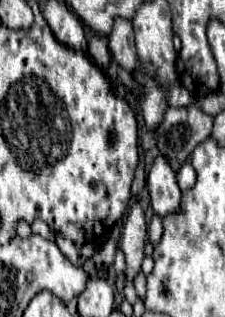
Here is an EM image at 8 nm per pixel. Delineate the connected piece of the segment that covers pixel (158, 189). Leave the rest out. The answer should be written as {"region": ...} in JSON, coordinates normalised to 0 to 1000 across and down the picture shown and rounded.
{"region":[[[702,489],[684,502],[649,584],[667,603],[667,628],[676,628],[676,659],[720,691],[809,659],[809,603],[791,590],[782,539],[756,527],[729,489]]]}

